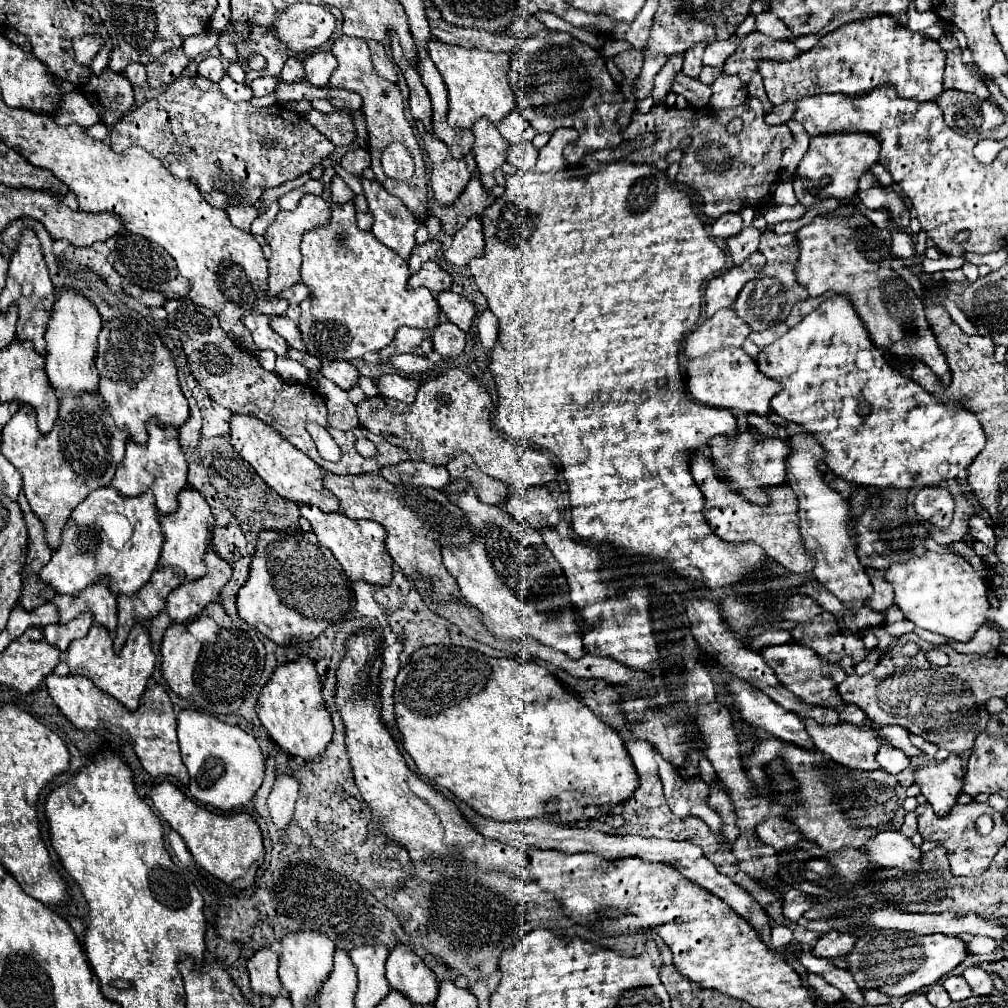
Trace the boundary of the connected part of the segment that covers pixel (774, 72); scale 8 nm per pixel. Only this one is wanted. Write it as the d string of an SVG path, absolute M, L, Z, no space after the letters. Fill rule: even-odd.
M876 15L868 21L852 21L820 37L810 49L792 61L778 63L760 59L758 69L764 79L764 89L772 105L780 105L800 95L844 93L862 95L878 85L890 83L904 99L934 101L942 93L946 53L938 41L906 29L890 15Z

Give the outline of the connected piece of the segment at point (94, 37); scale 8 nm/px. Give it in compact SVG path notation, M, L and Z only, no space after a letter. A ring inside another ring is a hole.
M92 33L92 35L82 35L78 39L74 39L72 49L74 49L74 59L80 65L90 65L92 59L98 55L98 51L104 47L104 39L100 33Z

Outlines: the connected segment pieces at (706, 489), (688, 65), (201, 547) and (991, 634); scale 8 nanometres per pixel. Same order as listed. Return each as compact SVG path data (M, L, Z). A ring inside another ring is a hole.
M698 451L694 459L690 459L690 473L694 475L694 481L704 493L706 499L706 518L712 530L722 540L732 543L740 541L754 541L760 545L770 559L784 565L788 571L794 573L808 573L814 563L806 555L802 539L800 539L800 527L798 527L798 499L790 485L774 485L768 487L770 503L768 505L757 505L746 500L740 489L733 485L728 479L720 479L714 471L710 459ZM733 487L733 489L730 489Z
M696 43L694 47L690 47L690 51L684 53L684 67L682 73L688 77L698 77L700 69L702 69L702 53L704 53L704 43Z
M186 487L186 491L178 493L178 503L180 505L178 505L176 513L160 517L160 527L164 533L160 567L180 567L186 573L186 581L196 581L202 575L206 575L204 555L206 555L208 545L212 541L214 517L210 513L208 503L202 499L202 495L190 487Z
M982 625L976 633L974 633L974 639L972 641L966 641L966 643L958 643L958 641L952 641L950 645L956 647L958 653L988 653L988 651L994 651L1000 647L1000 631L996 631L994 627L990 625Z

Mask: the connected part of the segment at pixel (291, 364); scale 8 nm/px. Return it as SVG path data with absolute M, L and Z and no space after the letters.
M278 357L274 373L284 383L308 383L308 369L302 363L292 361L290 357Z

